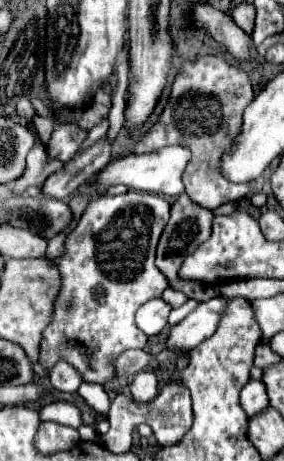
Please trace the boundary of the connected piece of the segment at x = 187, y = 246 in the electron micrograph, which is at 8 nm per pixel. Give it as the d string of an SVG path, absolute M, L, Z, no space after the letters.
M187 194L179 196L173 206L171 206L171 218L163 230L163 236L159 240L159 246L157 246L157 268L165 274L167 282L175 288L175 290L183 290L187 294L187 298L193 298L197 302L207 302L211 300L211 296L219 294L217 286L207 286L207 284L199 284L195 280L185 280L185 278L179 278L179 268L183 264L183 258L193 252L201 242L205 242L209 236L211 236L211 222L213 222L213 214L205 208L199 208L197 204L193 204L193 200L187 200Z

